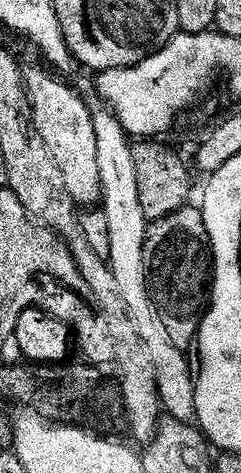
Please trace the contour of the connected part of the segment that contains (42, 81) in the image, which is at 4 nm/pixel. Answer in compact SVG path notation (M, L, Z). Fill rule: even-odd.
M29 70L24 77L32 126L46 145L48 155L54 157L54 165L58 165L58 173L62 173L64 188L73 203L80 209L95 208L102 199L102 177L98 173L98 137L94 137L93 108L87 107L79 93L64 84L67 82L63 78L44 71Z

